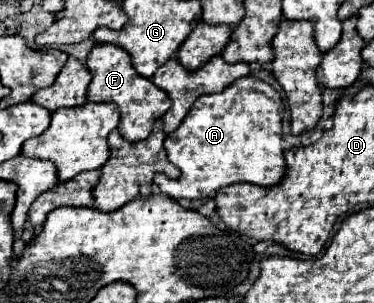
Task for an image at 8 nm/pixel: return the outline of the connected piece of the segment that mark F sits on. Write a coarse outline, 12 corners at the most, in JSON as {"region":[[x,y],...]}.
{"region":[[115,45],[87,57],[89,101],[119,107],[127,141],[147,139],[171,107]]}

